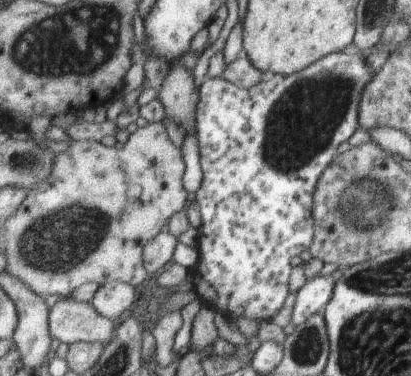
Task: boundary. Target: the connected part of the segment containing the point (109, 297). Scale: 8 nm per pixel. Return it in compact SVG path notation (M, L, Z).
M112 281L97 289L92 303L100 315L114 321L134 304L134 300L136 300L134 285Z

